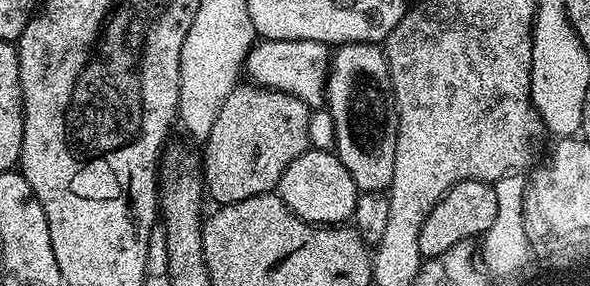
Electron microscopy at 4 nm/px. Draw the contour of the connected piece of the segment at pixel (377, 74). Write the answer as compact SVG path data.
M373 43L336 46L331 56L331 69L327 73L325 107L331 112L333 125L337 125L334 152L341 165L349 169L349 177L353 177L355 186L360 192L386 192L393 181L399 124L386 50Z

